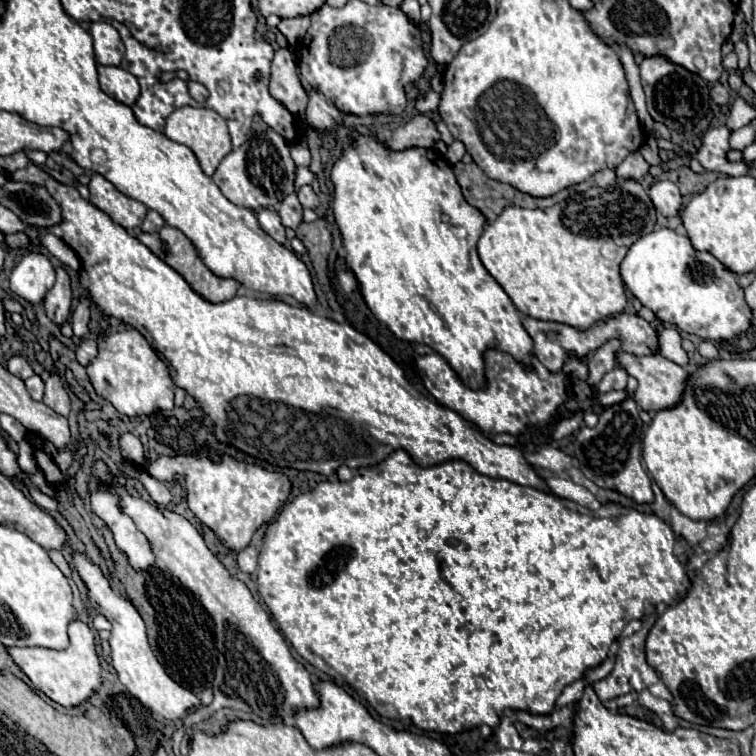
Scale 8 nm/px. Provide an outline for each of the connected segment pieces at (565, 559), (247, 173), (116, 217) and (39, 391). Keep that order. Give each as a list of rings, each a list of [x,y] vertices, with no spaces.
[[[396,450],[392,452],[384,462],[380,462],[378,466],[374,468],[360,468],[356,472],[356,476],[350,480],[350,482],[340,482],[340,480],[334,480],[334,482],[320,482],[316,488],[308,490],[308,492],[302,492],[298,494],[292,502],[284,504],[282,510],[278,512],[276,520],[272,520],[264,532],[264,542],[262,542],[262,548],[258,552],[258,574],[256,574],[256,584],[258,584],[258,594],[260,598],[264,600],[264,604],[270,608],[274,620],[278,622],[282,634],[286,636],[286,640],[296,648],[296,652],[300,652],[300,656],[304,660],[308,660],[314,668],[322,670],[324,674],[337,681],[338,683],[348,684],[352,686],[352,690],[362,698],[366,700],[380,716],[384,718],[390,718],[390,720],[410,720],[416,728],[420,730],[426,730],[426,732],[442,732],[442,734],[456,734],[456,732],[464,732],[464,730],[470,730],[470,728],[476,728],[480,724],[486,724],[490,728],[496,728],[500,724],[500,716],[506,708],[512,708],[512,710],[526,710],[530,714],[550,714],[554,710],[554,704],[556,704],[556,698],[558,694],[564,690],[566,684],[572,684],[574,680],[582,678],[584,672],[588,668],[596,668],[600,664],[600,660],[604,660],[608,656],[608,648],[610,644],[620,636],[620,632],[624,630],[624,626],[630,622],[630,620],[640,620],[642,614],[644,614],[644,602],[650,600],[652,604],[660,604],[660,602],[666,602],[666,604],[672,604],[674,598],[688,590],[690,586],[690,578],[686,574],[686,558],[676,558],[672,548],[676,544],[676,534],[672,532],[672,528],[660,520],[658,516],[654,514],[642,514],[634,508],[622,508],[618,504],[602,504],[600,510],[588,510],[576,502],[570,502],[570,500],[564,500],[564,498],[558,498],[554,494],[548,494],[548,492],[542,492],[542,490],[536,490],[536,488],[528,488],[528,486],[520,486],[516,482],[510,482],[510,480],[500,480],[500,478],[490,478],[490,476],[484,476],[484,474],[478,474],[470,464],[466,464],[464,460],[448,460],[448,462],[442,462],[438,466],[430,466],[430,468],[422,468],[418,466],[412,456],[406,452],[406,450]]]
[[[260,118],[254,120],[250,138],[238,150],[232,150],[216,168],[212,180],[222,190],[222,194],[236,206],[248,210],[274,208],[288,194],[294,192],[294,170],[296,164],[290,158],[290,146],[280,134],[270,130]]]
[[[94,174],[90,178],[88,188],[90,188],[90,202],[102,212],[106,212],[114,224],[126,230],[138,228],[142,224],[146,216],[146,206],[142,202],[124,196],[114,188],[114,184],[110,184],[100,174]]]
[[[32,376],[32,378],[28,378],[26,382],[26,390],[30,392],[30,396],[34,398],[34,400],[42,400],[42,394],[44,394],[44,382],[42,382],[42,378],[40,376]]]

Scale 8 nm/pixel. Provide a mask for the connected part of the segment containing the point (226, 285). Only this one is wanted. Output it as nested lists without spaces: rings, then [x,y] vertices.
[[[164,226],[162,230],[158,230],[158,232],[154,232],[154,234],[140,232],[140,234],[138,234],[138,240],[140,240],[150,252],[154,252],[162,262],[166,262],[170,268],[174,268],[174,270],[190,284],[190,288],[192,288],[196,294],[200,294],[204,300],[218,304],[218,302],[226,302],[226,300],[230,300],[230,298],[234,298],[234,296],[238,294],[240,284],[238,284],[236,280],[232,280],[232,278],[226,278],[226,280],[224,280],[224,278],[214,276],[214,274],[204,266],[204,262],[198,258],[198,252],[194,250],[192,242],[190,242],[180,230],[176,230],[176,228],[172,228],[172,226]]]

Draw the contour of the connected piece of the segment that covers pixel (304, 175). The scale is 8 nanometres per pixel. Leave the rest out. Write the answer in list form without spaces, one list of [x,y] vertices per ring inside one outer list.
[[[298,167],[295,179],[295,192],[306,183],[312,183],[315,175],[310,171],[309,167]]]

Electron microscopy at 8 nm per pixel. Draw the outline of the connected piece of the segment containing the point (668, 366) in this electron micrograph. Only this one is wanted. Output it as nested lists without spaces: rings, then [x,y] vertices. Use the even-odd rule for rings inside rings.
[[[618,354],[618,360],[622,364],[622,368],[626,368],[626,372],[630,376],[634,376],[638,380],[638,388],[634,392],[634,400],[636,404],[644,410],[644,412],[658,412],[658,410],[668,410],[680,404],[686,382],[688,382],[688,372],[686,368],[674,364],[672,360],[660,356],[660,354],[652,354],[652,356],[632,356],[632,354]]]

